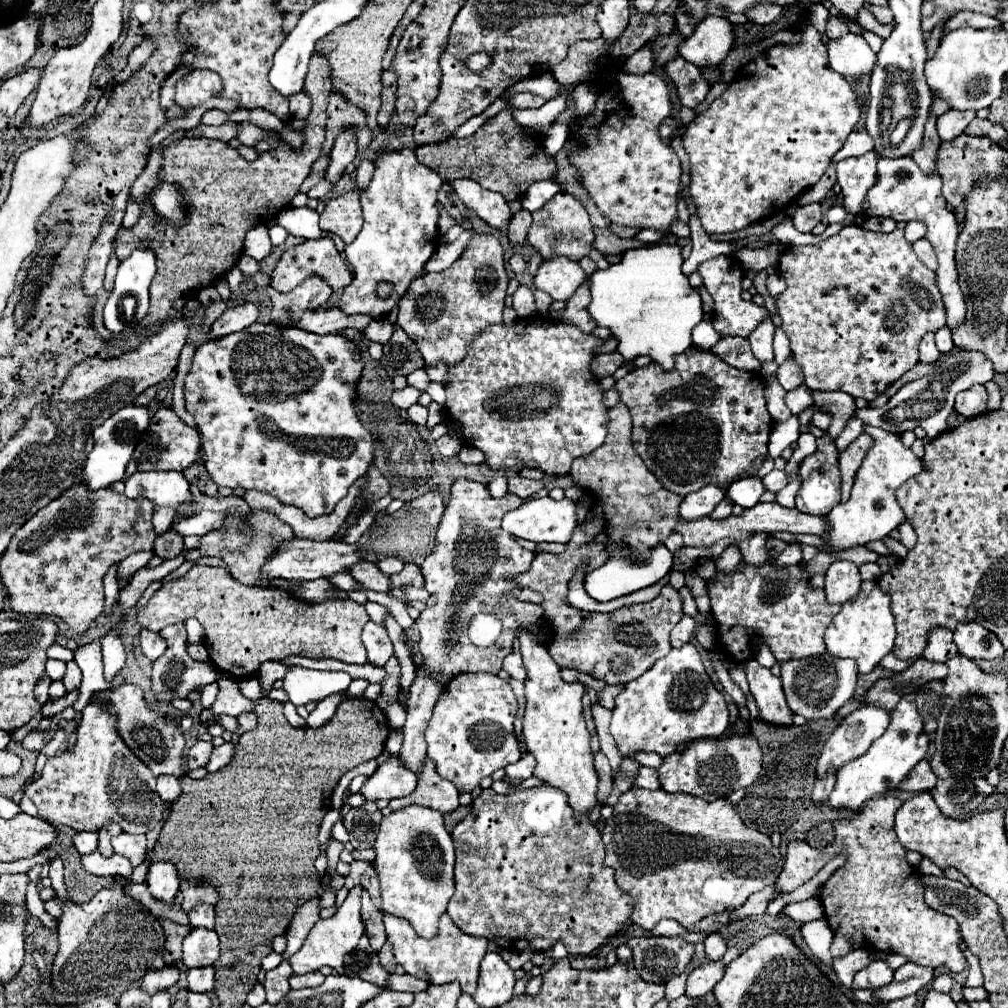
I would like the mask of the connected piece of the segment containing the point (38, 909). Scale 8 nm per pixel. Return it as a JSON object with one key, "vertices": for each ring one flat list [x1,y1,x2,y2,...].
{"vertices":[[29,882,26,894,27,909,33,916,41,920,45,926,55,928,55,926,57,926,57,920,51,918,51,916,45,911,43,901,39,896,39,890,37,888,37,882]]}

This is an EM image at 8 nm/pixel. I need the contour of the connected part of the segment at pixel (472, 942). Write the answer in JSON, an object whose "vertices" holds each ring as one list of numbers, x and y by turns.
{"vertices":[[385,914,385,930,387,930,387,938,393,944,395,958,405,968,407,974,434,985,457,980,461,984,463,992,467,992,471,996,475,994,475,986,477,986,477,978,479,978,479,964,489,946,487,938,479,938,479,936,471,936,471,934,463,932,455,922,451,922,451,918,447,914,443,914,441,922,439,922,439,934,433,940,421,938,407,920,391,916,391,914]]}

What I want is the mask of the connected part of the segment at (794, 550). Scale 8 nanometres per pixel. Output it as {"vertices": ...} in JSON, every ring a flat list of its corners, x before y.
{"vertices":[[789,544,787,548,785,548,785,552,779,556,779,558,775,558,775,566,793,566,793,564,799,564,799,560,801,560,801,548,799,548,799,544]]}

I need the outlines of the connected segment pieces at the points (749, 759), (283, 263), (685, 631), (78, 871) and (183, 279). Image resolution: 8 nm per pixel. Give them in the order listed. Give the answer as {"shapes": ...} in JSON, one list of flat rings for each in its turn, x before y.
{"shapes":[[[723,736,691,742,683,752,669,754,659,768,661,788,667,792,687,792,707,802,727,798,739,788,747,788,761,774,761,750,755,738,749,736]],[[331,238,303,240,299,246,285,250,283,256,279,258,275,270,273,270,271,286,273,286,277,292,289,292,289,290,293,290,295,286,299,286,299,284,301,284,305,278,309,278,309,276,319,276,319,278,323,278,323,280,333,288,333,292,341,292,341,290,343,290,345,286,349,286,351,280,353,280,347,262,345,262,343,256,337,252,337,248,335,248,335,244,333,244]],[[683,616,681,620,679,620,679,624,671,630,671,646,673,648,681,648,683,644,687,644,693,636,695,636,695,632,697,632,697,622,695,622,695,618,691,618,691,616]],[[71,846,61,852,61,860,65,864,65,886,69,892,69,900,75,904,85,904,89,902,103,886,111,886,113,878,101,878,91,872,87,872,81,864,81,854]],[[321,54,311,56,303,90,311,98,311,112,305,126,299,130,303,136,301,150,279,140,277,148,263,152,253,162,247,162,229,144,209,138,181,138,163,150,159,178,171,178,171,182,183,182,183,186,187,186,191,218,187,218,179,230,165,230,159,234,159,274,155,282,151,282,151,306,139,324,141,328,165,322,175,300,199,292,225,276,243,254,245,234,259,224,275,220,283,208,291,206,311,164,321,156,325,138,325,108,333,88,327,60]]]}

